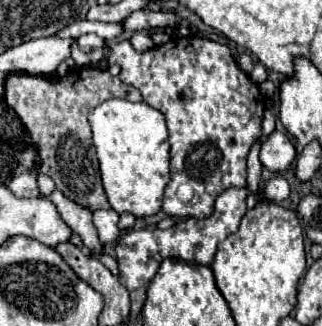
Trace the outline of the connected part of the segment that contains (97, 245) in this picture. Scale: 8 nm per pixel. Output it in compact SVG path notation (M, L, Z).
M53 191L47 197L59 211L61 219L75 231L81 235L83 243L93 251L93 253L101 253L103 245L97 239L97 229L91 223L93 213L89 213L89 209L81 209L81 205L73 205L73 201L69 201L61 191Z

